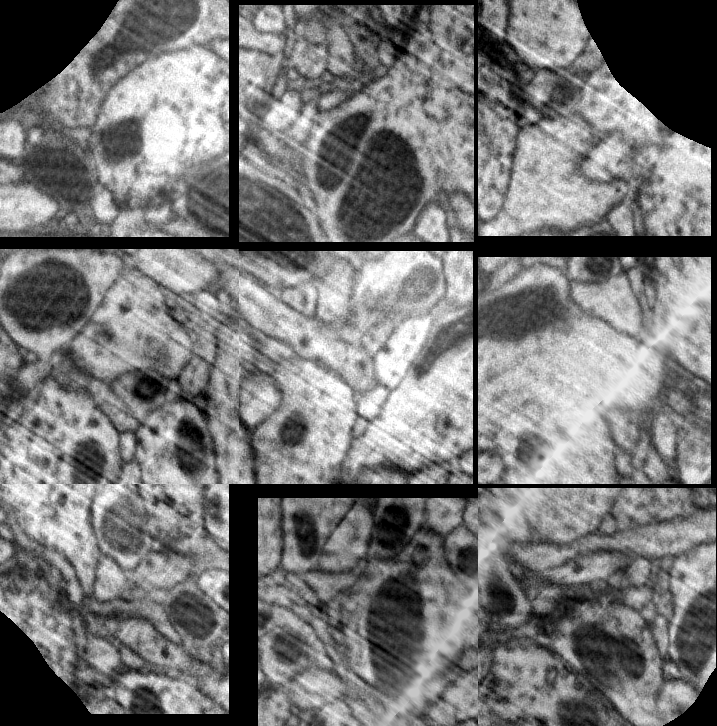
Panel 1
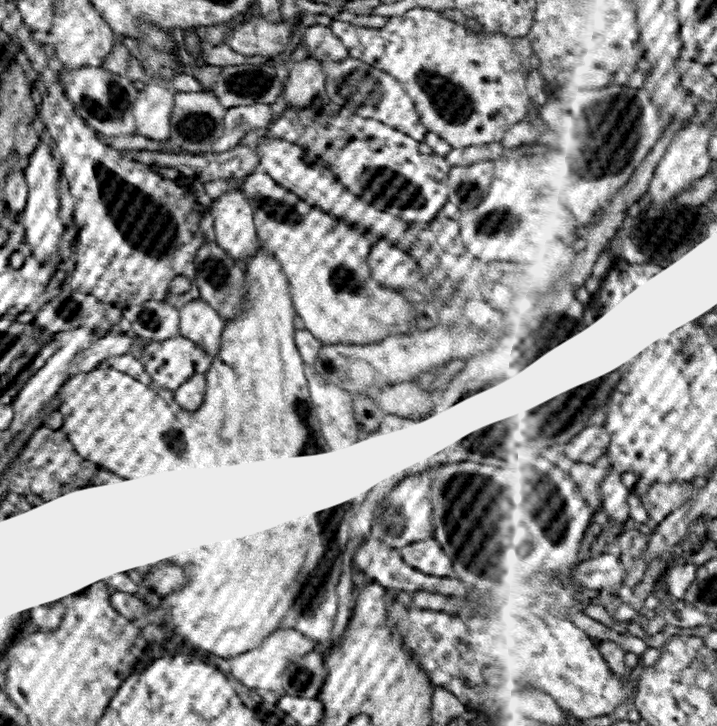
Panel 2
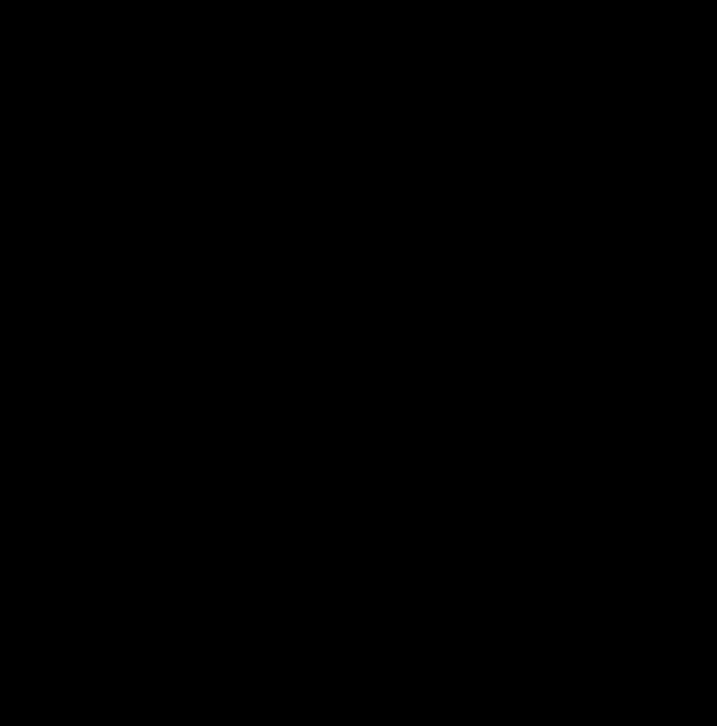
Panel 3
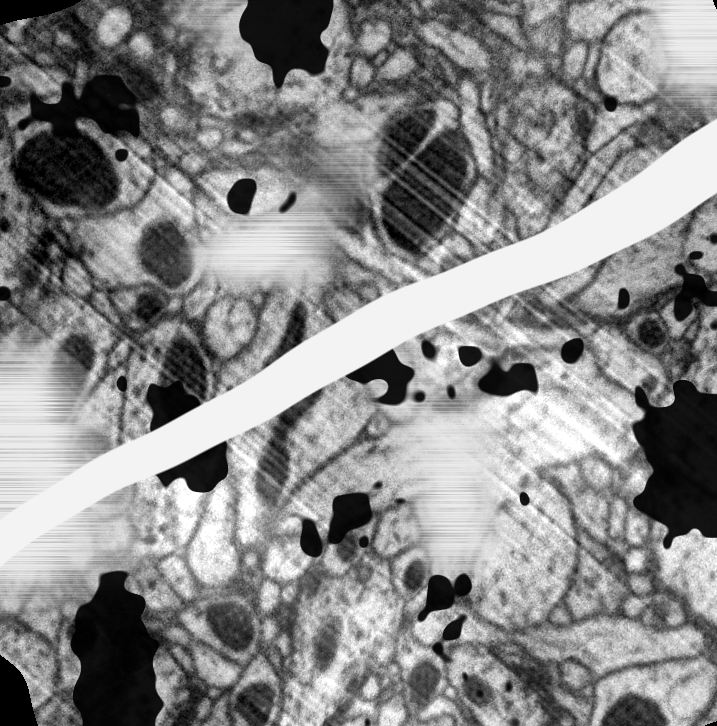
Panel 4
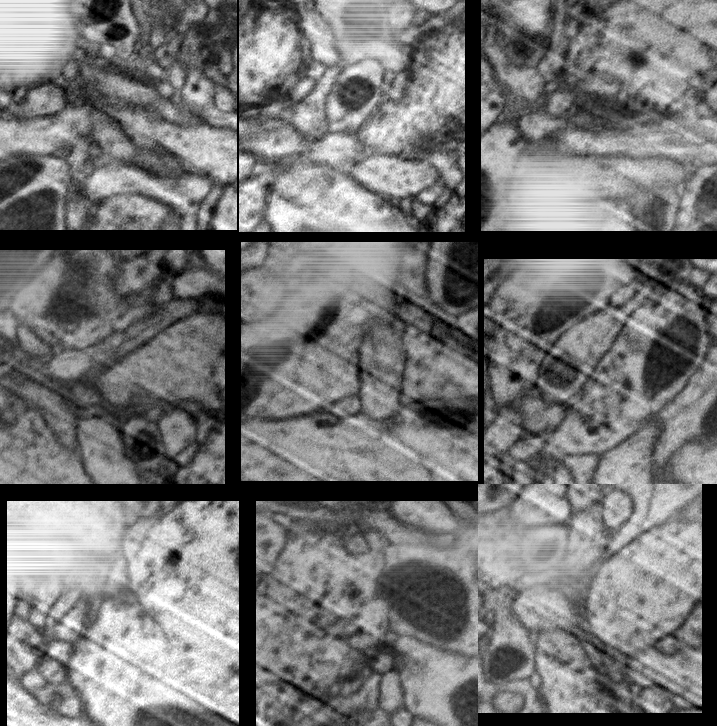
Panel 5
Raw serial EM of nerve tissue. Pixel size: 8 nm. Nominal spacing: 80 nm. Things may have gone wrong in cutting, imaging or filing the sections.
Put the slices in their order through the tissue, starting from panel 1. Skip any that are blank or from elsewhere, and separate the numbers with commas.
1, 2, 4, 5

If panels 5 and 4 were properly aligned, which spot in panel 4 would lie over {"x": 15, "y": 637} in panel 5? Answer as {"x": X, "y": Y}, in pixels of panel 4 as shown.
{"x": 587, "y": 564}

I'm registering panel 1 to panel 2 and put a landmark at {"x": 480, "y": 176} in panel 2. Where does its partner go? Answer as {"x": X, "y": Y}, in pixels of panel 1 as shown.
{"x": 128, "y": 391}

